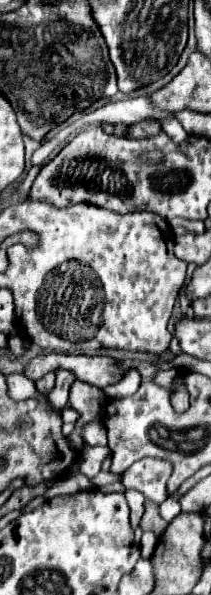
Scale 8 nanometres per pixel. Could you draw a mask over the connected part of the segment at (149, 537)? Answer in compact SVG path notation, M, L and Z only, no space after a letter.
M144 531L144 533L142 533L142 541L140 541L140 551L142 551L142 555L144 555L144 557L152 557L156 543L158 543L156 533L154 533L154 531Z

